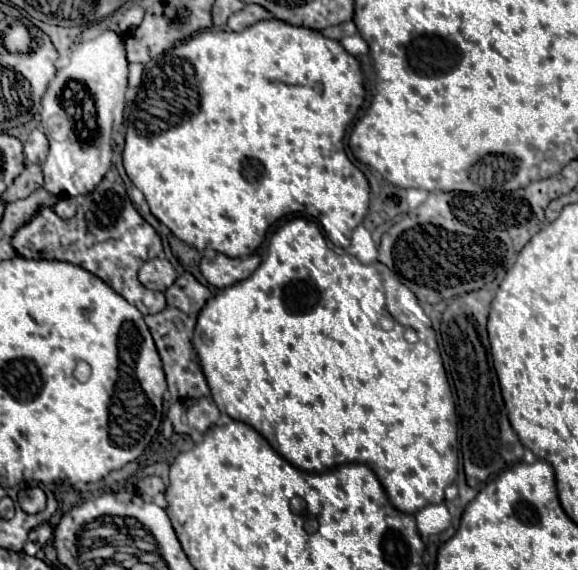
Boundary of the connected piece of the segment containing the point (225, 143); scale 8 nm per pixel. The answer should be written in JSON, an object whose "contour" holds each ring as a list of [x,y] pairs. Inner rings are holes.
{"contour":[[[259,21],[247,27],[241,33],[235,31],[201,31],[187,39],[185,43],[167,51],[153,67],[147,69],[137,97],[131,105],[131,113],[127,119],[127,141],[123,149],[123,165],[131,183],[145,195],[151,213],[171,229],[171,233],[185,241],[187,245],[203,249],[219,251],[227,257],[249,257],[265,237],[267,227],[288,213],[304,214],[321,223],[323,231],[331,239],[335,247],[349,247],[351,231],[363,221],[365,211],[369,207],[369,183],[365,175],[347,159],[343,151],[343,137],[347,125],[357,115],[361,103],[365,99],[363,77],[359,61],[349,55],[339,41],[327,39],[321,33],[315,33],[305,27],[287,25],[285,21]]]}

